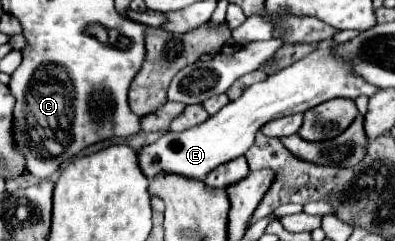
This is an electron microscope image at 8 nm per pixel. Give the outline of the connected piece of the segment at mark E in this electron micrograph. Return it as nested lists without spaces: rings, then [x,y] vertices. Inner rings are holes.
[[[323,40],[307,56],[303,56],[301,60],[293,62],[287,68],[277,70],[275,74],[267,76],[263,82],[251,84],[237,100],[231,100],[215,116],[209,116],[203,124],[193,126],[191,130],[163,134],[155,144],[149,144],[149,146],[139,150],[139,166],[141,166],[141,170],[145,172],[147,178],[153,178],[153,176],[157,176],[161,172],[173,172],[173,174],[183,174],[183,176],[189,176],[189,178],[195,178],[195,180],[203,180],[213,168],[243,156],[253,146],[255,134],[261,130],[261,126],[265,126],[267,122],[271,122],[275,118],[283,118],[283,116],[291,116],[291,114],[303,114],[309,108],[315,108],[321,102],[327,102],[327,100],[333,100],[333,98],[351,98],[351,100],[355,100],[361,94],[373,96],[377,92],[377,86],[371,86],[369,82],[359,78],[359,74],[351,72],[351,62],[347,62],[347,58],[339,58],[335,54],[335,48],[337,48],[335,40]]]

